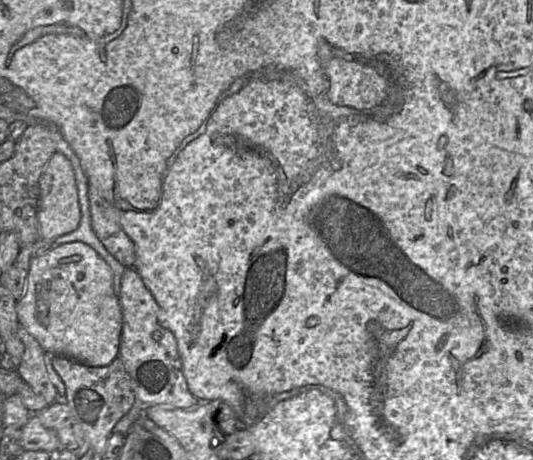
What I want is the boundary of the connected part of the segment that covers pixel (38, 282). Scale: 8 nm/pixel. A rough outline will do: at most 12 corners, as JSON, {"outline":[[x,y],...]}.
{"outline":[[74,241],[32,258],[18,322],[51,355],[118,357],[113,272]]}

